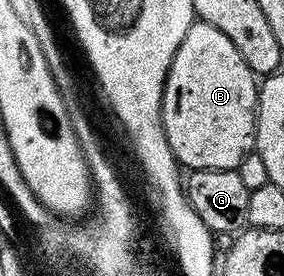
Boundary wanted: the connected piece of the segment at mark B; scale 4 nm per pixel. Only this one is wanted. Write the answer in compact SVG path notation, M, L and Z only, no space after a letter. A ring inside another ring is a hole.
M200 20L194 21L171 60L161 101L163 128L178 163L189 170L236 170L255 146L258 89L258 79L243 56L235 52L235 44L231 44L219 28L211 28L211 24Z

